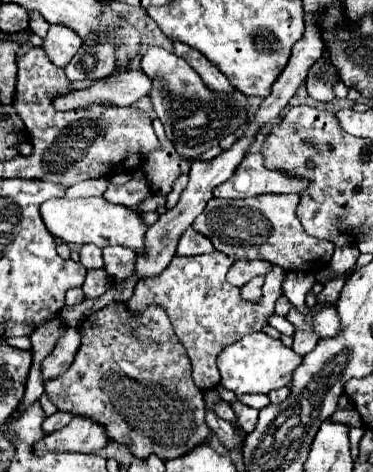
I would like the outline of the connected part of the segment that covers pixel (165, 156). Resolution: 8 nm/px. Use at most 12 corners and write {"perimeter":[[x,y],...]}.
{"perimeter":[[153,120],[163,148],[143,164],[151,188],[167,196],[175,178],[189,170],[179,160],[163,124]]}

